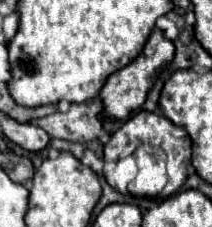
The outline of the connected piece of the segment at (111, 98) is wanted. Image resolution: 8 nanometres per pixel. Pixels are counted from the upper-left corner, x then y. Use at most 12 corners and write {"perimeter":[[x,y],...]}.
{"perimeter":[[159,29],[99,91],[107,121],[141,109],[153,73],[173,59]]}

